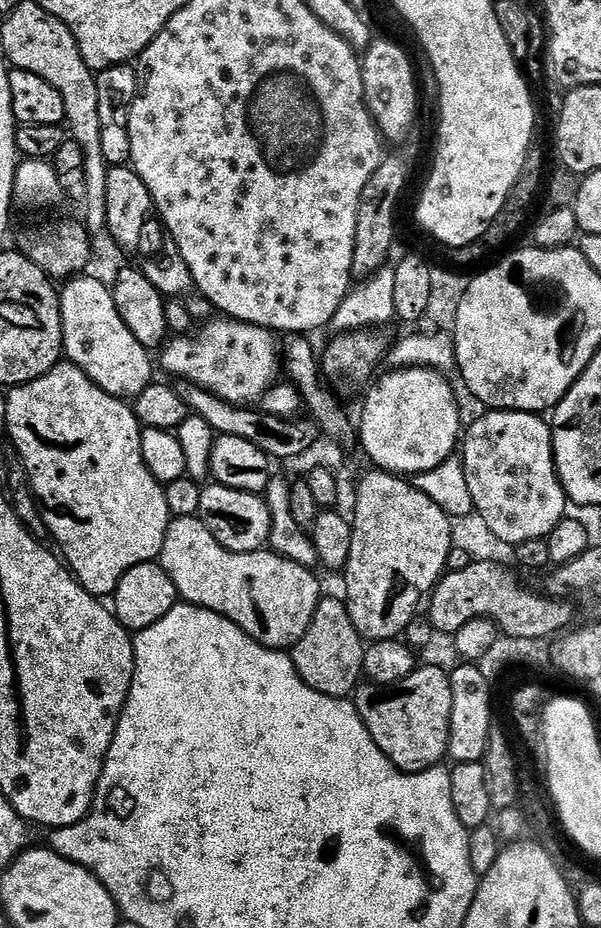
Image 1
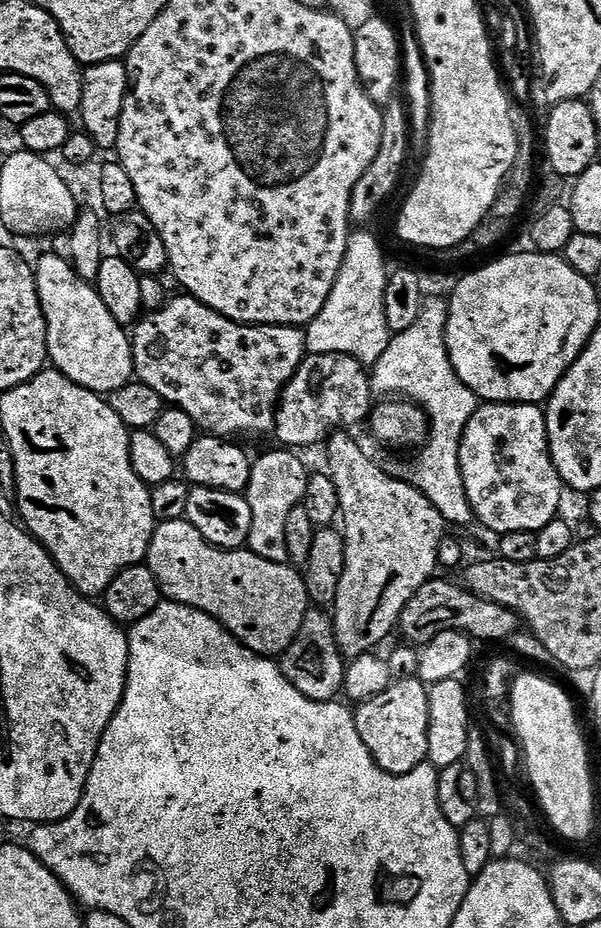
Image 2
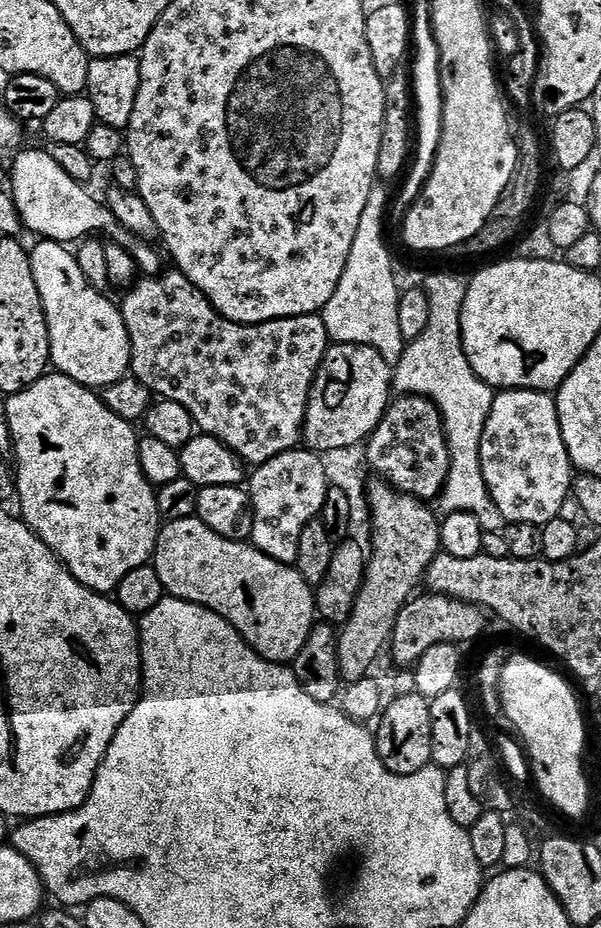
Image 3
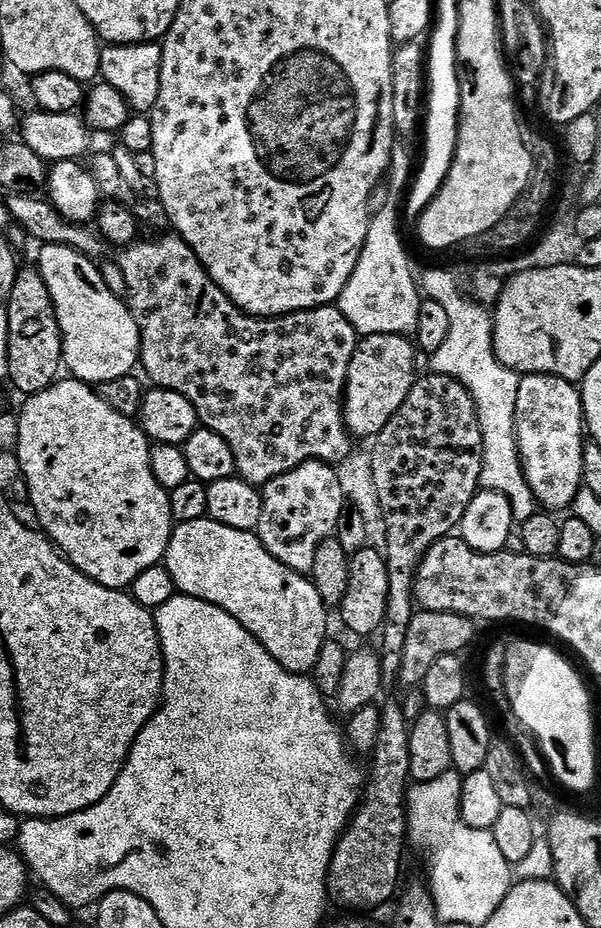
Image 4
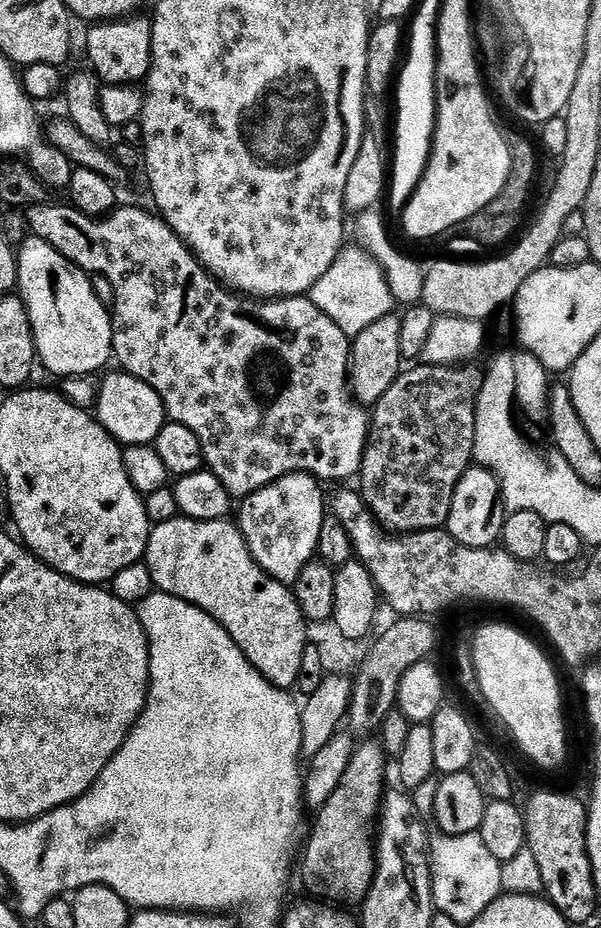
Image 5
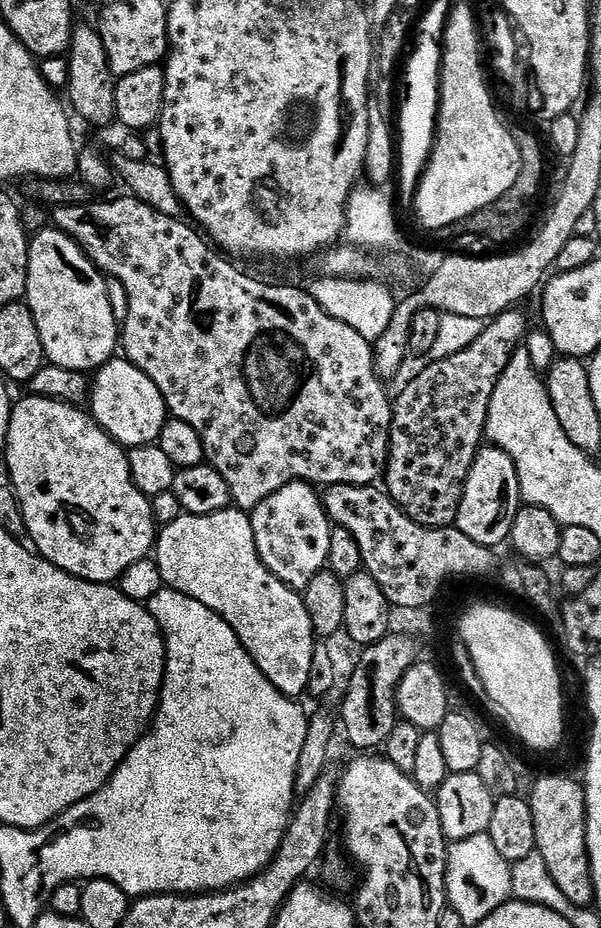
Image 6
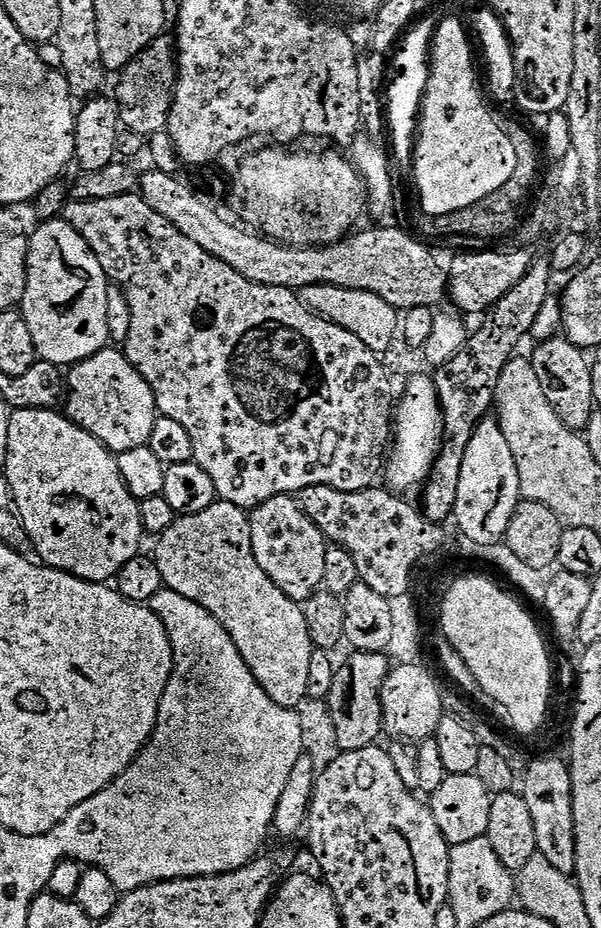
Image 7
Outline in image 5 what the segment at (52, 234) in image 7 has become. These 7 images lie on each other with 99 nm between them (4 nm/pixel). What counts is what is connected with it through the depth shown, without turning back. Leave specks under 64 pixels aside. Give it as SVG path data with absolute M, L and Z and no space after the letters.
M29 235L28 241L18 248L18 286L23 297L32 300L44 300L34 308L33 335L36 343L36 355L52 372L60 376L74 376L73 378L91 377L91 372L104 368L114 356L114 328L112 330L112 316L106 305L100 301L96 288L92 285L93 277L83 272L77 264L71 261L37 236Z

